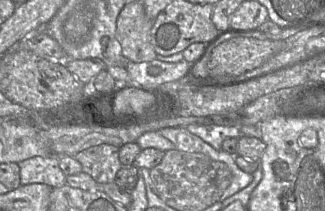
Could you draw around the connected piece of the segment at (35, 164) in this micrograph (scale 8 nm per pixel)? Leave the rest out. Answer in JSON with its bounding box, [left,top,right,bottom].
[19,156,67,188]

